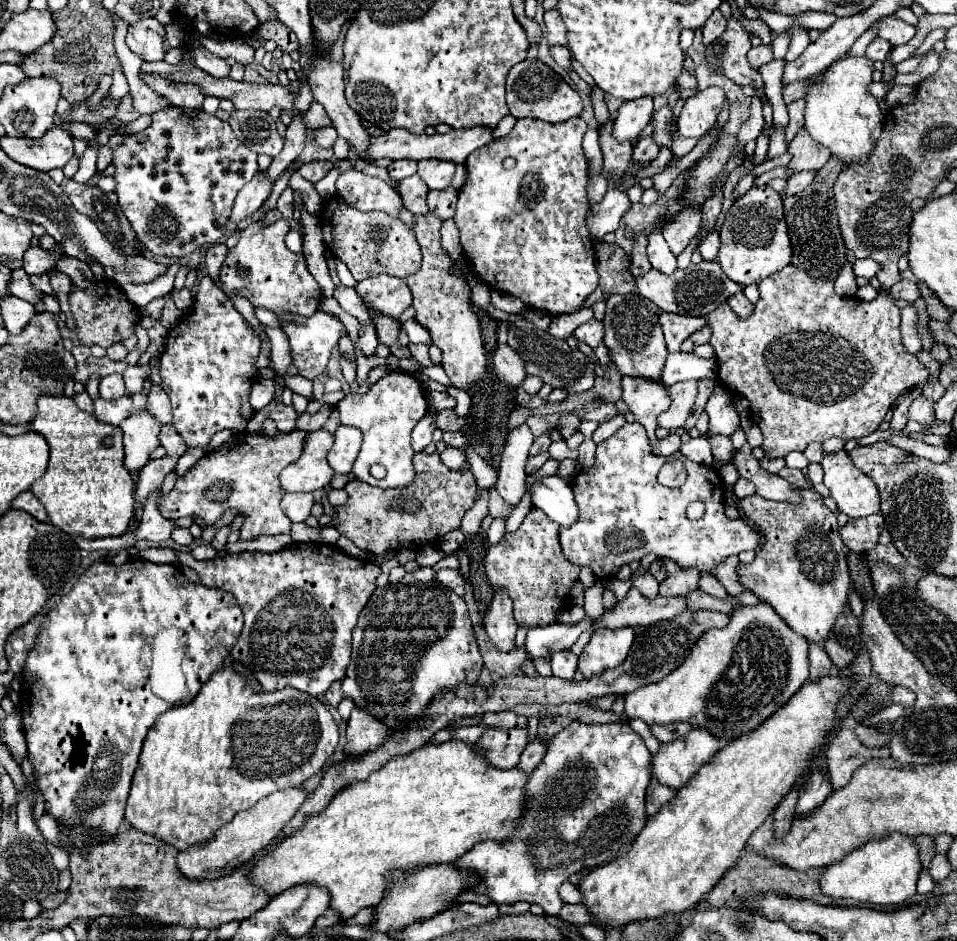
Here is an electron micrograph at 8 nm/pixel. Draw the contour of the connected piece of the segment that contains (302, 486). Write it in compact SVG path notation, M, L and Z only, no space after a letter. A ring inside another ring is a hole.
M320 428L316 432L308 432L300 458L280 472L282 488L286 492L314 492L326 488L334 476L326 462L326 454L332 444L334 436L328 430Z

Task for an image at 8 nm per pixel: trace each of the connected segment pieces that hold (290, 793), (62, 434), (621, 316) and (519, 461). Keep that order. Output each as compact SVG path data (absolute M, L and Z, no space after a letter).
M286 788L282 792L266 796L264 800L260 800L260 804L254 804L252 808L238 812L236 818L224 824L208 842L194 844L192 848L186 848L178 854L176 866L180 874L190 880L208 880L208 878L226 876L228 872L246 864L250 858L254 858L256 852L268 848L272 840L278 838L280 830L292 820L292 816L306 798L308 792L304 792L302 788Z
M40 396L38 414L28 426L30 432L36 432L46 438L50 446L50 464L42 478L32 484L32 494L46 506L50 522L68 534L84 534L86 538L102 536L122 536L128 530L132 518L132 488L134 482L124 468L124 448L122 448L122 430L112 424L98 422L92 414L82 412L74 398L66 396Z
M640 294L612 296L610 300L606 300L606 304L604 346L614 354L614 364L618 366L620 374L658 380L660 368L664 368L664 360L668 356L660 328L660 308L656 308L656 304L652 304L650 300L644 300Z
M522 424L516 430L510 430L506 436L502 460L500 460L500 470L498 470L498 482L496 490L504 498L504 502L516 506L522 496L526 494L526 460L528 460L528 450L532 446L532 432L526 424Z

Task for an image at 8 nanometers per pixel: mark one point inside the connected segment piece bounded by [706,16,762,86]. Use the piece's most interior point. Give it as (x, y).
(727, 54)

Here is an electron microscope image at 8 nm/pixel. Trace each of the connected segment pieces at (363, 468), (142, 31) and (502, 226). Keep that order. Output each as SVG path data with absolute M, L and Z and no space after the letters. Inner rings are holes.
M390 372L378 384L374 384L366 394L348 394L338 402L340 422L356 426L362 436L362 450L354 462L354 474L362 482L378 488L404 488L414 480L414 464L412 464L412 444L410 432L418 424L422 416L428 414L428 402L424 396L424 388L414 374L408 372ZM382 464L386 468L386 476L376 480L370 476L370 466Z
M146 18L128 28L126 34L128 48L146 62L164 60L166 52L170 50L166 42L166 30L156 18Z
M522 118L506 138L494 140L468 156L468 178L458 194L454 222L460 228L460 244L476 276L494 290L512 294L526 306L552 316L578 312L600 280L594 246L586 228L586 212L590 208L586 198L588 164L582 152L582 136L586 130L588 126L582 118L570 118L560 124ZM504 158L514 158L516 164L504 168Z

